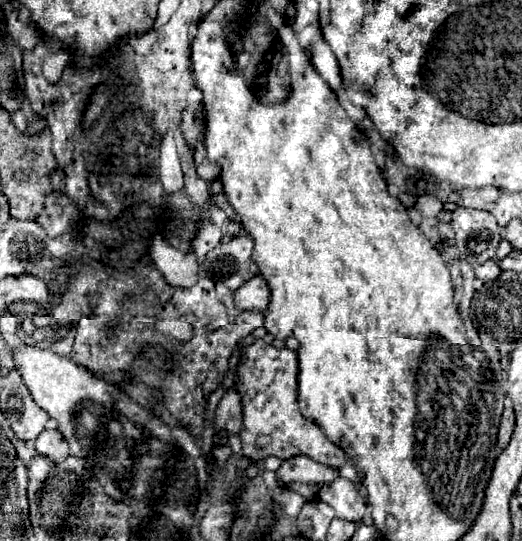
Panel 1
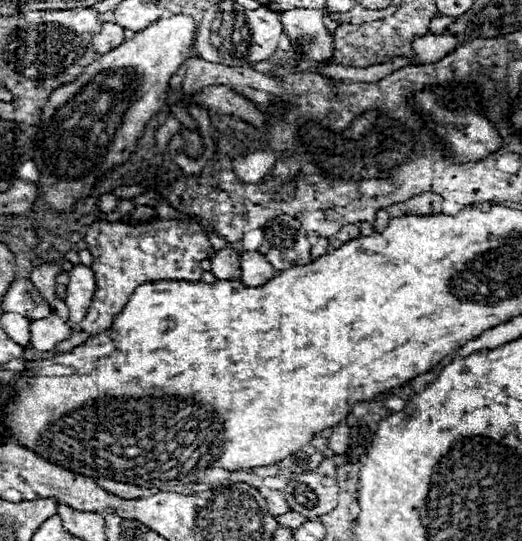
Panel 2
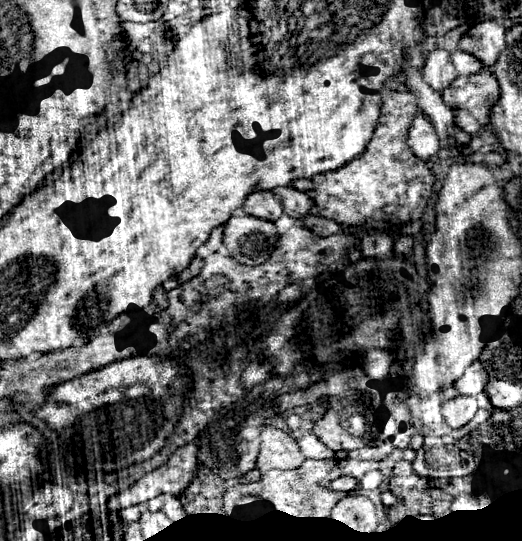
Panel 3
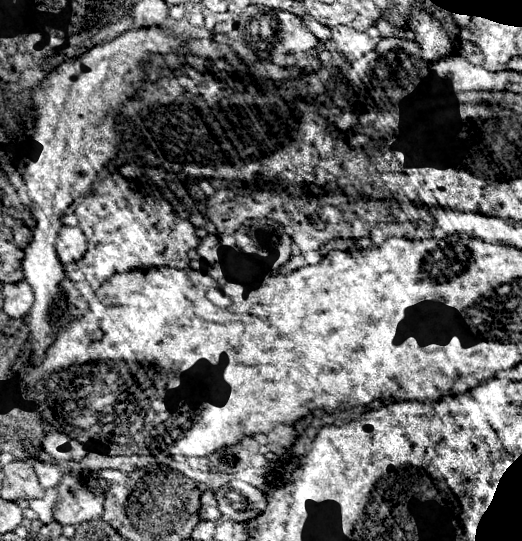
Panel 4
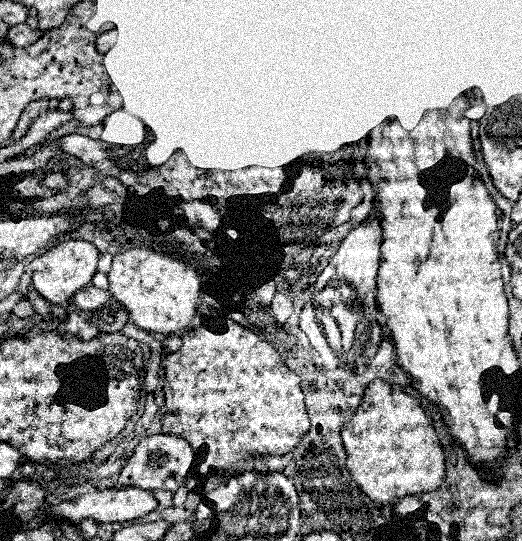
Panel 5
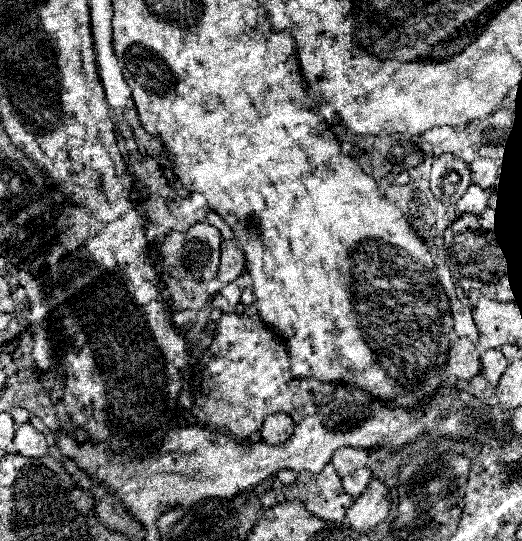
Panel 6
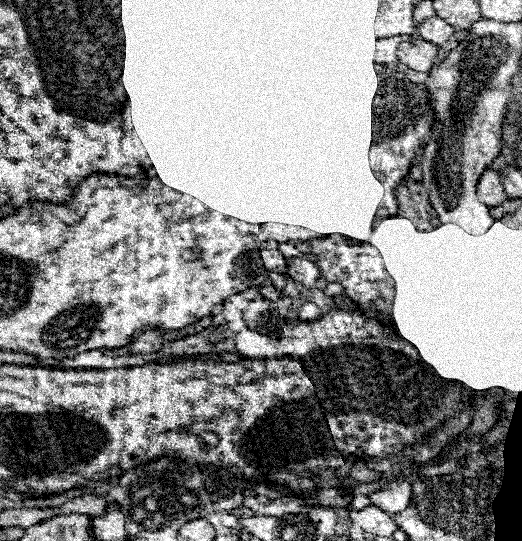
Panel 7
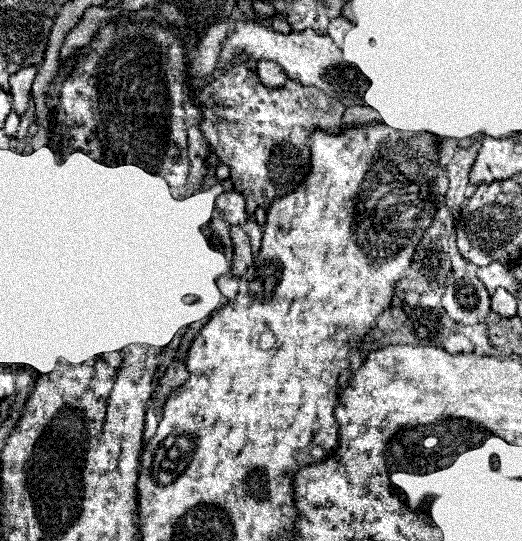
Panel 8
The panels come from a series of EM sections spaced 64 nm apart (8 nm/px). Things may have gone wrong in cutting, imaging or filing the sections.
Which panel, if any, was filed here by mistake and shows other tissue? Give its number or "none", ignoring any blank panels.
5

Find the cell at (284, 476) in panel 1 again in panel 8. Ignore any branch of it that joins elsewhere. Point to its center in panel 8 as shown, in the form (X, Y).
(272, 75)

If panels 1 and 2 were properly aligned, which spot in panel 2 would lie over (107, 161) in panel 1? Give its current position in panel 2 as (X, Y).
(389, 123)

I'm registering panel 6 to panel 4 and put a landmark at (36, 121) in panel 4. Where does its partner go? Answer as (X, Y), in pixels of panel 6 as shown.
(176, 509)

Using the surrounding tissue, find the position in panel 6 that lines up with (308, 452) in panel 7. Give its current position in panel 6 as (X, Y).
(80, 321)

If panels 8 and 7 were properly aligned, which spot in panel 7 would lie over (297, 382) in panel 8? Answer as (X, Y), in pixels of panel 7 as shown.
(155, 219)

